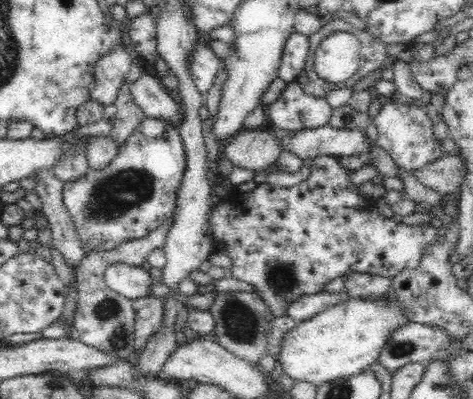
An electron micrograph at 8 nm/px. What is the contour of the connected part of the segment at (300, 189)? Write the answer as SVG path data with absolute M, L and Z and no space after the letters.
M322 155L313 158L308 178L294 186L271 186L266 182L258 184L250 193L234 194L217 205L210 202L213 251L229 254L232 261L230 275L253 286L267 305L271 318L288 316L292 302L324 291L326 284L348 272L394 277L404 270L416 270L424 248L439 237L433 225L398 224L390 215L378 211L376 200L357 195L356 186L348 181L350 172L340 167L336 157Z

